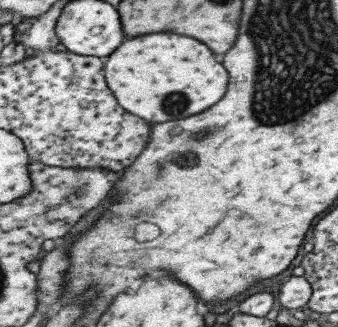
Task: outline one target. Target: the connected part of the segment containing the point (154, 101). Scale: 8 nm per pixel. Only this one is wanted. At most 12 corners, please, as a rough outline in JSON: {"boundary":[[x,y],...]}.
{"boundary":[[180,34],[128,40],[108,58],[120,106],[148,122],[200,114],[228,70]]}

